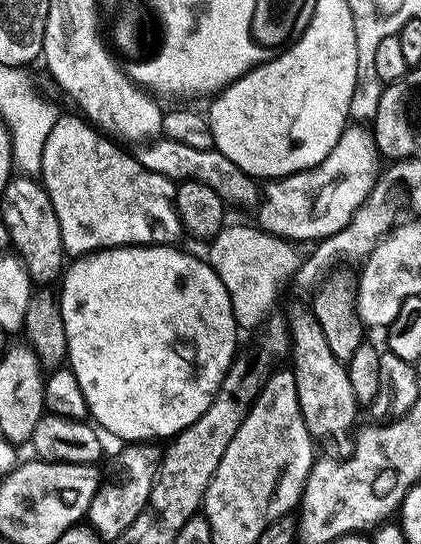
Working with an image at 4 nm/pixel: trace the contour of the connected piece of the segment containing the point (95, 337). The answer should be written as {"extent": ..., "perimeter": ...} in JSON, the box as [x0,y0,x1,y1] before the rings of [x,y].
{"extent":[59,245,239,445],"perimeter":[[[138,245],[136,247],[107,247],[103,251],[95,251],[84,257],[74,258],[72,262],[64,268],[63,278],[60,280],[60,283],[62,283],[61,287],[59,286],[59,298],[61,301],[61,308],[63,309],[63,329],[67,329],[67,349],[69,350],[67,356],[68,370],[75,373],[75,381],[79,381],[79,389],[83,389],[83,397],[87,397],[87,405],[89,406],[89,415],[91,416],[92,422],[96,424],[102,432],[110,431],[115,438],[126,439],[124,442],[129,445],[141,445],[146,441],[157,441],[153,439],[165,439],[164,441],[172,440],[173,436],[178,435],[180,431],[185,431],[192,423],[199,421],[199,417],[203,417],[203,413],[207,413],[207,409],[211,406],[214,399],[217,398],[219,385],[223,381],[225,374],[229,372],[229,366],[233,363],[233,359],[239,353],[239,346],[237,347],[237,334],[239,334],[237,318],[233,312],[231,297],[227,293],[223,281],[219,281],[217,271],[204,258],[196,259],[195,256],[188,255],[185,251],[176,251],[177,249],[178,248],[173,245],[167,247],[151,247],[148,245]]]}

